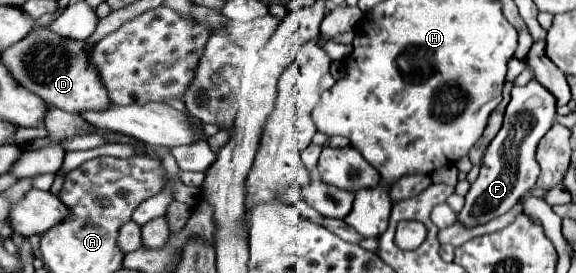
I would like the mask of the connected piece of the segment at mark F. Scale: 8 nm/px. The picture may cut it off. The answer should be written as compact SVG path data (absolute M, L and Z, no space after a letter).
M535 78L529 80L525 86L513 86L503 128L489 144L479 178L471 184L465 196L465 206L459 214L459 220L465 226L485 224L491 218L497 218L509 212L523 194L531 192L539 176L535 148L555 120L555 102L557 102L555 96L545 86L541 86Z

